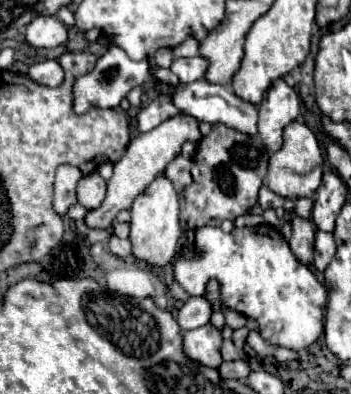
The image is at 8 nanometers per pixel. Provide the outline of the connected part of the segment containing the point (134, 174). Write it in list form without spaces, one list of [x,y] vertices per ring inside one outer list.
[[[177,114],[175,118],[165,120],[163,124],[159,124],[157,128],[137,134],[129,146],[123,158],[119,158],[117,162],[113,162],[113,176],[107,182],[107,196],[103,200],[103,204],[99,208],[87,210],[85,214],[85,224],[89,228],[109,228],[113,218],[121,212],[131,208],[133,200],[151,184],[151,180],[165,170],[165,166],[181,152],[183,142],[199,142],[201,132],[197,128],[197,120],[187,116],[187,114]]]

